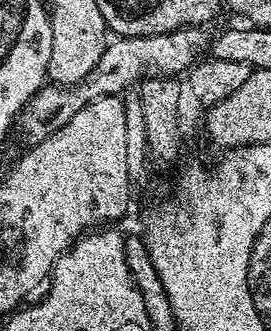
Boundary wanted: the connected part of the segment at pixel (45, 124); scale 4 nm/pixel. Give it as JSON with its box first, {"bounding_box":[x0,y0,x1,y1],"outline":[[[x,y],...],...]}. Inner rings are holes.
{"bounding_box":[18,26,210,146],"outline":[[[181,26],[170,34],[151,34],[138,38],[120,36],[109,41],[102,60],[98,60],[90,76],[86,76],[74,86],[45,84],[26,103],[18,115],[18,130],[20,126],[20,134],[25,138],[25,143],[28,146],[36,146],[46,140],[46,136],[58,132],[58,128],[62,128],[62,124],[66,124],[70,116],[74,116],[74,112],[82,112],[86,104],[99,98],[123,95],[128,87],[139,83],[145,76],[183,75],[191,70],[201,55],[209,49],[210,34],[206,31],[204,26]]]}

